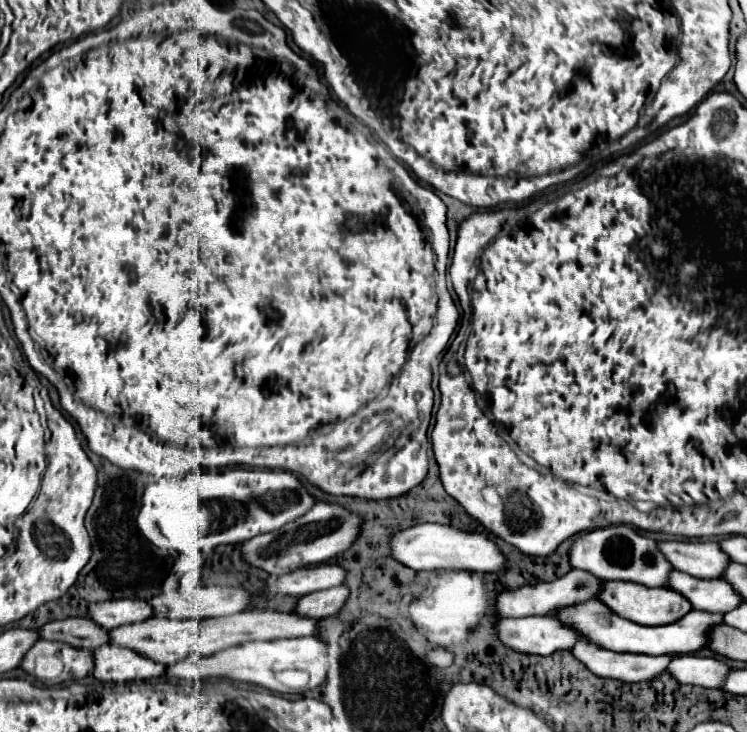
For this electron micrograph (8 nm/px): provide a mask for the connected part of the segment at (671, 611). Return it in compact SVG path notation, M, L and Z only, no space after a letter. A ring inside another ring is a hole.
M606 581L600 593L600 601L606 603L616 615L640 625L670 625L692 611L692 605L688 603L688 599L672 589L650 589L650 587L634 585L626 581Z

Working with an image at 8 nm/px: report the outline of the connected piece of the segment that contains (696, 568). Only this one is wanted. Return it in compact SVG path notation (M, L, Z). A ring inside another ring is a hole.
M662 541L660 551L668 557L674 569L688 573L692 577L720 577L730 565L728 555L720 549L716 541L706 543L686 543L686 541Z

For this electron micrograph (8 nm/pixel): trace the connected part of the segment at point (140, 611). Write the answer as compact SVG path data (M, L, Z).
M112 599L90 605L90 619L104 629L116 629L116 625L130 625L152 617L152 605L146 599Z

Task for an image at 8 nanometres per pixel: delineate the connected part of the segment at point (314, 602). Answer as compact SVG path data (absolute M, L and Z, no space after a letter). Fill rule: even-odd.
M344 585L314 591L310 595L300 597L296 613L306 615L306 617L316 617L316 619L326 619L326 617L336 615L346 605L348 597L350 597L350 591Z

